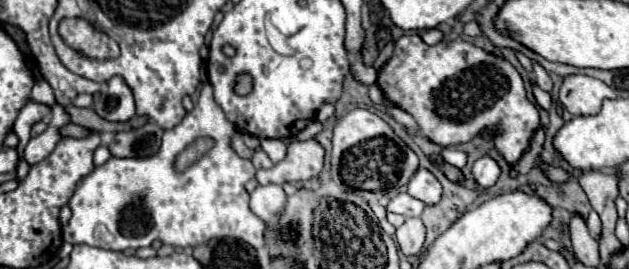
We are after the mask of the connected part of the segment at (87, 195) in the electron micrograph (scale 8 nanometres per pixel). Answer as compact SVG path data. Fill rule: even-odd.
M209 82L203 84L197 104L193 110L171 130L165 130L163 144L155 152L155 156L137 156L137 158L115 158L111 156L103 166L97 166L91 174L87 174L75 194L69 200L69 208L73 212L69 224L63 228L65 242L73 244L87 244L105 250L123 252L125 248L141 248L151 246L153 240L161 240L163 244L171 244L175 248L185 246L199 246L211 238L237 238L253 248L261 248L265 244L265 230L267 224L257 218L249 208L249 194L245 184L255 176L255 166L251 160L239 158L231 148L231 138L237 134L237 128L225 118L223 110L213 100L213 88ZM197 138L213 138L215 148L205 152L195 164L187 170L175 170L175 158L181 154L189 144Z

